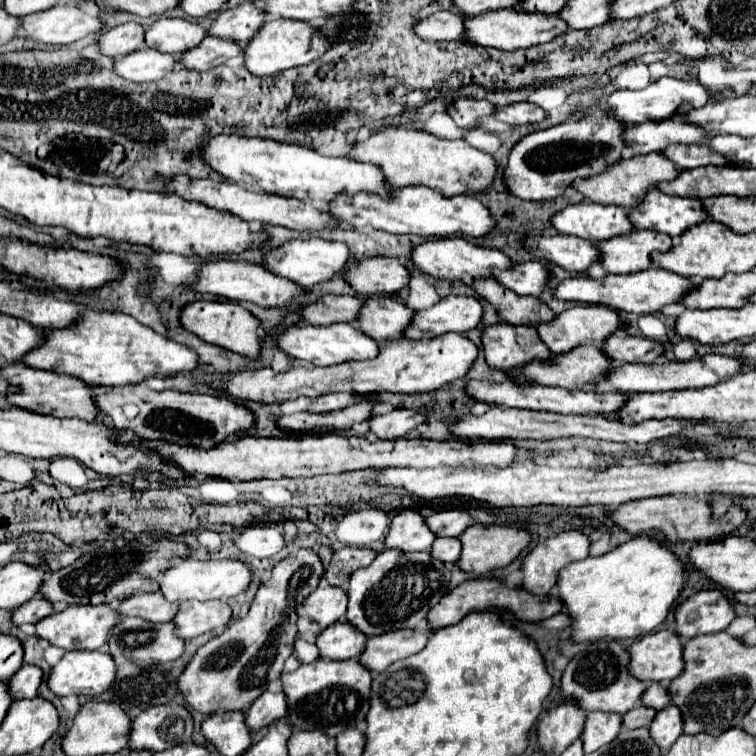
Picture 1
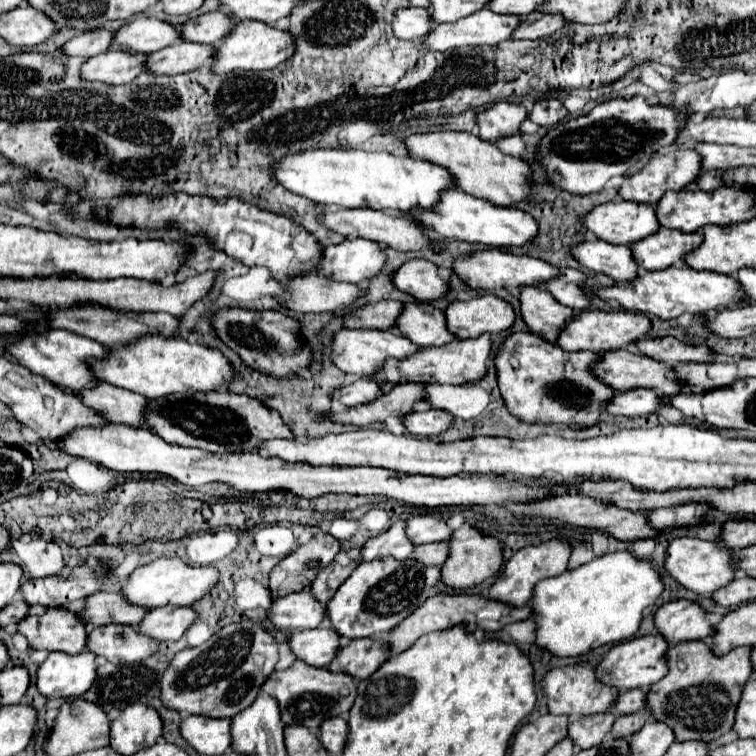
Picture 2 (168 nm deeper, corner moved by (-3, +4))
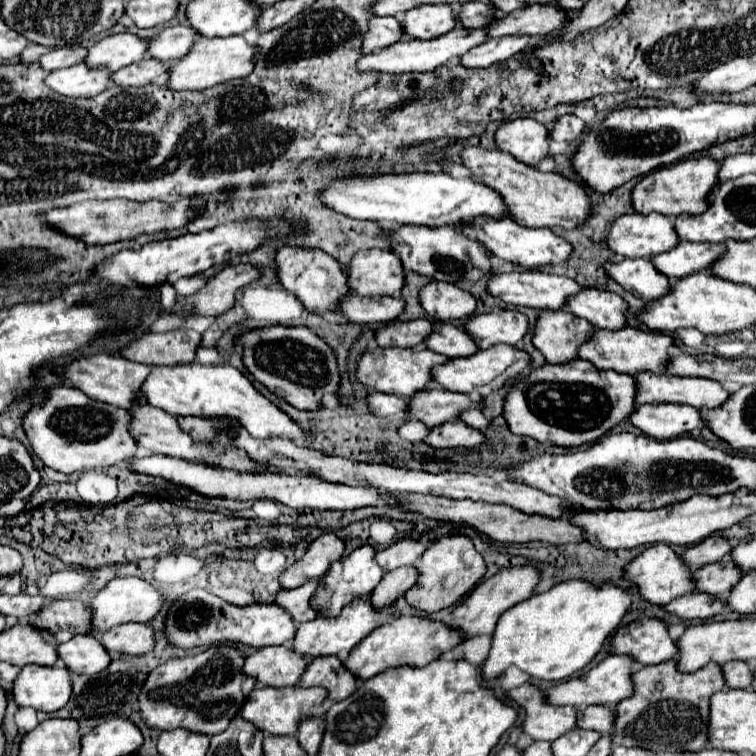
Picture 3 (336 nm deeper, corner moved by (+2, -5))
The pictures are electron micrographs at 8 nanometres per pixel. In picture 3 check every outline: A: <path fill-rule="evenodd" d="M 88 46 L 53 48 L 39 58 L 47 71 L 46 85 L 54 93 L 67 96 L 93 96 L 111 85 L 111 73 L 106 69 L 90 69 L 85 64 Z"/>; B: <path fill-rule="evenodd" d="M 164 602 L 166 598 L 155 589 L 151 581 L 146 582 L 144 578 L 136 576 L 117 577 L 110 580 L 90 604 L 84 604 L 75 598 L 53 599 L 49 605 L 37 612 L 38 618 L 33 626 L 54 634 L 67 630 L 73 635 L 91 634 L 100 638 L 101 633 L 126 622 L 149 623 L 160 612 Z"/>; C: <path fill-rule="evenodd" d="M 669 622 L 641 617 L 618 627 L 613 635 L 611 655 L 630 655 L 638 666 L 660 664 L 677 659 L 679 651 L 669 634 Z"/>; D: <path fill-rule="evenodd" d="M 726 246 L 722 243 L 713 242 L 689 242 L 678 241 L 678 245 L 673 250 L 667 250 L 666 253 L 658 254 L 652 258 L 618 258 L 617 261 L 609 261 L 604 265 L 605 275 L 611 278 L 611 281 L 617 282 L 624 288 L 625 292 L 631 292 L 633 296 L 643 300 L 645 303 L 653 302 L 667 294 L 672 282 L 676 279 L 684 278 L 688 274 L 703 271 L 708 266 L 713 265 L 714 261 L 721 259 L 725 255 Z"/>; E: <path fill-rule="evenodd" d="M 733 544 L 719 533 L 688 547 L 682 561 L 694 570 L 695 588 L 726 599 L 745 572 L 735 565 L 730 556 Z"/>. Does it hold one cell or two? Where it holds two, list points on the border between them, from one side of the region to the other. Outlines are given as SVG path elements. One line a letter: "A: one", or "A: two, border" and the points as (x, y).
A: two, border (84, 62), (81, 61), (68, 67), (53, 69), (48, 74)
B: two, border (89, 604), (90, 619), (91, 633)
C: one
D: two, border (649, 259), (659, 271), (671, 282)
E: two, border (729, 556), (706, 563), (694, 570)

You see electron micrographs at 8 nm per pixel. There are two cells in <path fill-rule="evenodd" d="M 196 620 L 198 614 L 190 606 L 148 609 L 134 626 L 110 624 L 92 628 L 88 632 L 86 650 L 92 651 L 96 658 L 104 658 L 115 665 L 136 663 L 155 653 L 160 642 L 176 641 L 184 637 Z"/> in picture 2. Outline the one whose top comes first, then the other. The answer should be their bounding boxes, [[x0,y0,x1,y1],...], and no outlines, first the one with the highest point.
[[134,606,198,642],[86,624,160,665]]

